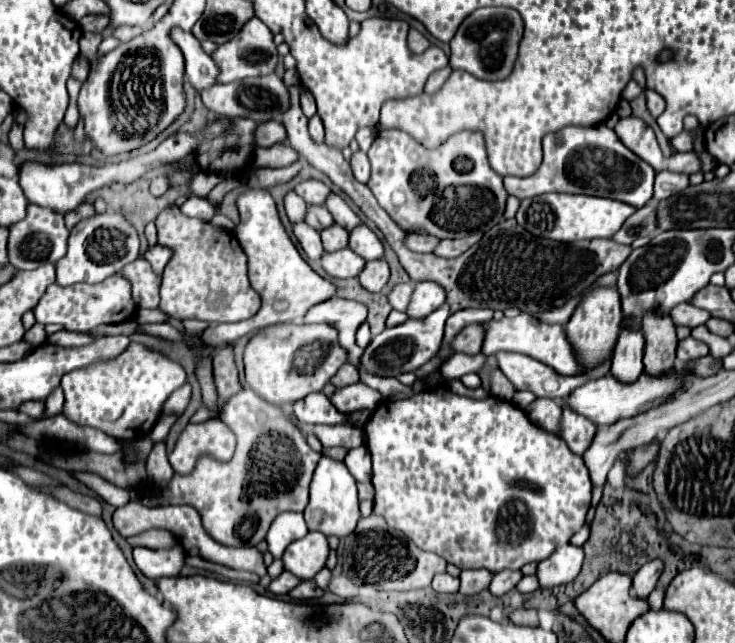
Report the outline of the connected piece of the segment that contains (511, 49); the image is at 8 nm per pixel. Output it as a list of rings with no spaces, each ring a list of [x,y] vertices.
[[[480,8],[472,12],[450,40],[450,66],[466,70],[480,80],[504,80],[510,76],[522,40],[522,18],[512,8]]]

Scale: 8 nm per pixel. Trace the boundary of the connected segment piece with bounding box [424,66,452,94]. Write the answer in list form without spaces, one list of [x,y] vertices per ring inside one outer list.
[[[446,66],[444,70],[438,70],[438,72],[434,72],[434,74],[430,74],[430,78],[428,78],[426,86],[424,86],[424,92],[428,92],[428,94],[438,92],[438,90],[444,86],[444,82],[448,80],[450,74],[452,74],[452,68],[450,68],[450,66]]]

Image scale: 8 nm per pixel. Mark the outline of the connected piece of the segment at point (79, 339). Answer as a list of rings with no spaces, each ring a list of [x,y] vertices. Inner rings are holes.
[[[60,330],[56,334],[50,334],[50,344],[56,346],[84,346],[84,342],[92,342],[92,338],[88,334],[70,332],[70,330]]]

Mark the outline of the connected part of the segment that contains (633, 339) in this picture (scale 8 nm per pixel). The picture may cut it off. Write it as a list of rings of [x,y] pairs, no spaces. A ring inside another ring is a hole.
[[[624,328],[620,330],[618,342],[614,346],[612,368],[610,368],[612,376],[618,382],[632,384],[640,378],[640,374],[644,372],[642,348],[644,348],[642,334],[624,334]]]

